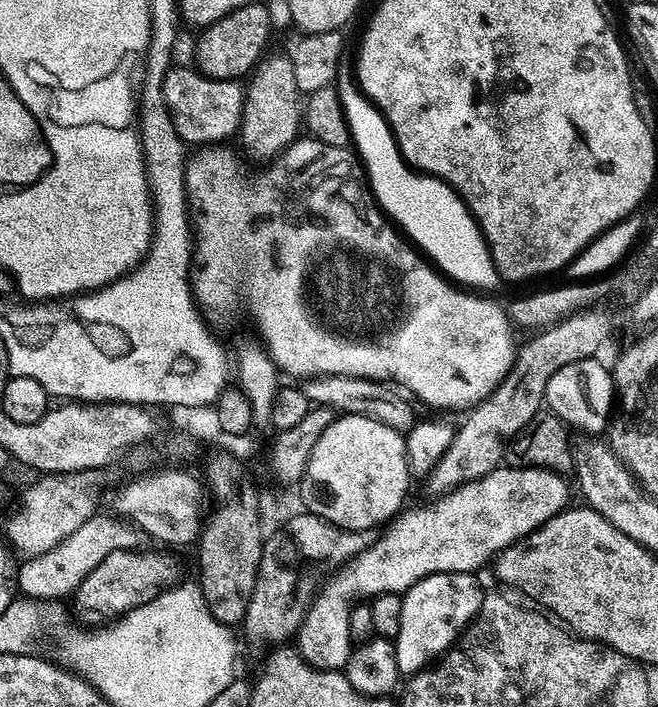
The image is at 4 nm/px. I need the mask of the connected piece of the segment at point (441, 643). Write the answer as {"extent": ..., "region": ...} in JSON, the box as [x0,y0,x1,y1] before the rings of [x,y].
{"extent":[394,572,485,674],"region":[[[435,572],[403,593],[402,626],[398,626],[398,634],[394,637],[401,674],[425,671],[460,639],[461,632],[475,620],[485,598],[476,578],[471,572]]]}

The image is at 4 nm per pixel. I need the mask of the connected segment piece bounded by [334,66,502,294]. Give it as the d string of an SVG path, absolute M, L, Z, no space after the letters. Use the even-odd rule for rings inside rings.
M341 66L338 70L334 87L352 131L351 143L366 173L367 187L372 189L384 215L395 221L399 231L449 281L484 294L492 294L496 287L501 287L500 271L494 266L488 244L468 205L443 180L408 167L392 136L392 127L379 108L361 92L357 77L347 67Z

